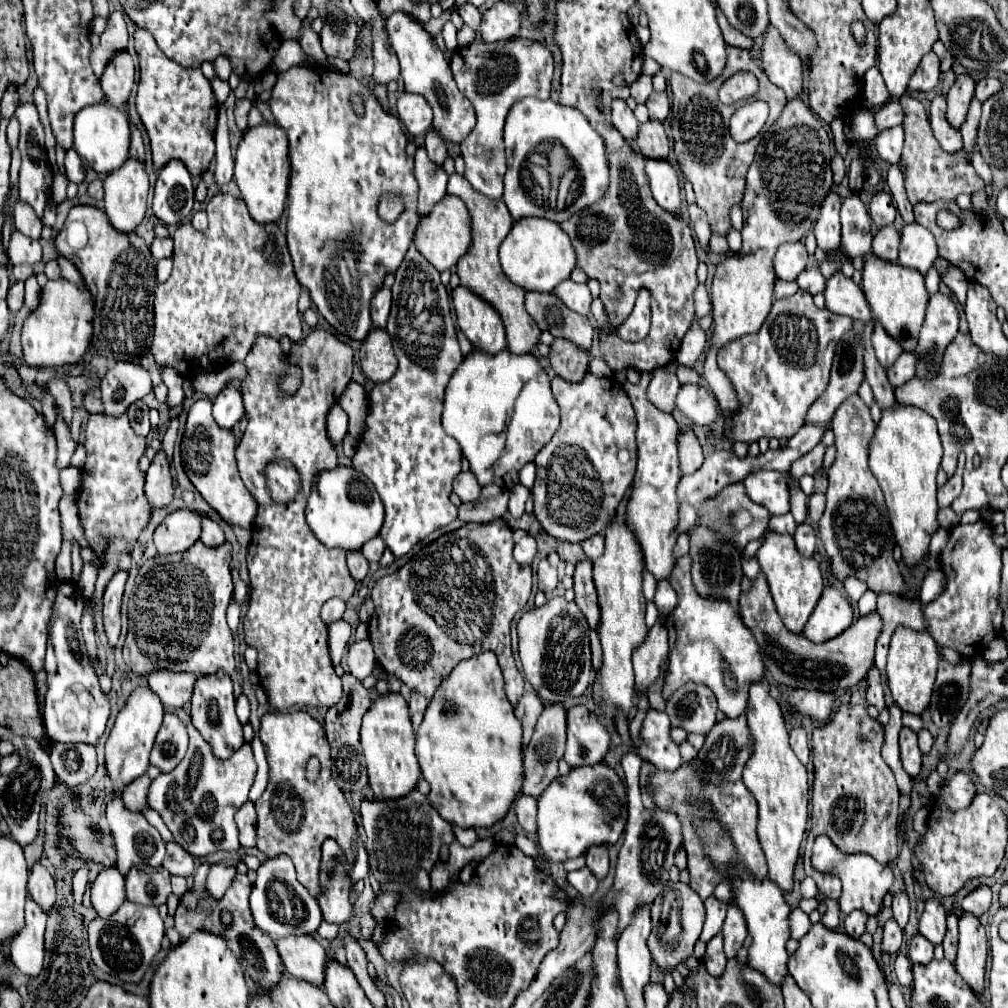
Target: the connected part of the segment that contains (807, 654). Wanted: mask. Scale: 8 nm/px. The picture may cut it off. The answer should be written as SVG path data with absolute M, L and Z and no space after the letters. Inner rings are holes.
M758 572L758 576L752 580L750 592L740 594L740 616L760 646L768 674L786 688L836 692L840 688L850 688L858 684L860 680L866 678L868 670L874 664L876 640L882 632L880 614L870 612L852 622L850 628L844 630L840 636L836 636L834 640L826 640L822 644L814 644L804 636L792 634L790 630L786 630L776 612L776 606L768 590L768 582L762 572Z

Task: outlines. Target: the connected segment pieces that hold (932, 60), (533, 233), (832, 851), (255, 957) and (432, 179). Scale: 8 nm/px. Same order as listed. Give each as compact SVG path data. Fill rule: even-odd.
M928 52L918 70L914 72L914 76L908 82L908 90L910 92L930 92L936 88L940 80L940 58L934 52Z
M522 218L510 230L500 246L500 264L504 274L524 290L552 292L560 282L568 280L576 268L576 252L568 234L552 220Z
M818 836L814 842L814 854L812 854L812 864L816 870L822 872L836 872L842 880L842 896L840 896L840 910L844 914L850 914L854 910L862 910L868 916L876 916L884 896L888 894L892 882L894 882L894 874L890 866L880 864L878 860L874 860L870 854L842 854L836 850L836 846L830 842L830 838L826 836Z
M210 864L198 866L198 870L194 874L194 888L190 890L190 894L182 896L182 904L178 906L178 910L184 914L186 924L188 924L188 928L192 932L194 930L208 930L208 932L224 938L228 948L240 960L240 964L246 970L246 974L262 990L272 990L274 986L278 986L278 982L280 982L280 978L284 974L284 964L280 960L280 954L276 950L274 940L268 934L262 934L262 930L258 930L254 926L254 920L252 920L252 914L250 914L250 906L248 906L248 896L250 896L250 890L252 890L250 880L240 874L234 880L234 884L228 888L224 898L222 900L214 900L204 890L208 868L210 868Z
M426 148L416 150L416 178L420 184L420 196L418 196L418 216L428 216L436 202L440 202L446 196L446 182L448 174L444 168L438 168L430 162Z

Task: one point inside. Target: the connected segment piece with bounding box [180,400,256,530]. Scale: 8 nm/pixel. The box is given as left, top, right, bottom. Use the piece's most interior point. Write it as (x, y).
(209, 462)

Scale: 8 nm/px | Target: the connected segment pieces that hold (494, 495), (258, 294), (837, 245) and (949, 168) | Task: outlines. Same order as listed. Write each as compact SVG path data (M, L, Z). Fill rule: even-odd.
M488 484L484 486L484 500L466 502L458 508L458 518L462 522L492 522L502 518L508 510L508 490Z
M216 194L208 206L206 206L206 214L208 214L208 228L204 232L198 232L192 222L186 222L186 224L180 224L180 228L176 230L174 234L174 256L172 256L172 274L170 278L164 282L164 284L158 284L156 290L154 290L154 334L152 334L152 356L156 360L156 366L158 368L174 368L174 360L184 360L186 362L186 372L190 370L190 374L198 376L198 374L204 374L204 372L212 372L212 368L220 368L222 366L230 366L234 362L244 362L244 356L252 350L254 342L258 336L270 336L274 340L282 340L284 336L290 338L290 342L302 342L304 334L302 334L302 316L296 308L296 302L298 302L298 296L300 296L300 282L296 280L294 276L294 270L292 270L292 262L290 260L284 260L284 262L270 262L266 256L264 256L264 244L266 244L266 230L262 224L254 222L246 210L246 204L242 198L238 196L232 196L232 194Z
M830 192L828 198L822 202L820 208L820 218L814 224L814 236L818 242L818 248L824 252L840 252L842 242L840 242L840 194Z
M902 96L900 102L906 112L906 118L902 124L904 132L906 132L902 158L906 162L904 186L906 186L908 200L912 204L934 202L934 200L954 200L958 194L972 194L976 190L986 190L986 186L984 186L982 178L976 174L974 166L970 162L966 162L964 150L960 150L958 154L942 154L942 148L938 148L938 142L934 142L934 134L930 130L924 106L910 96Z

